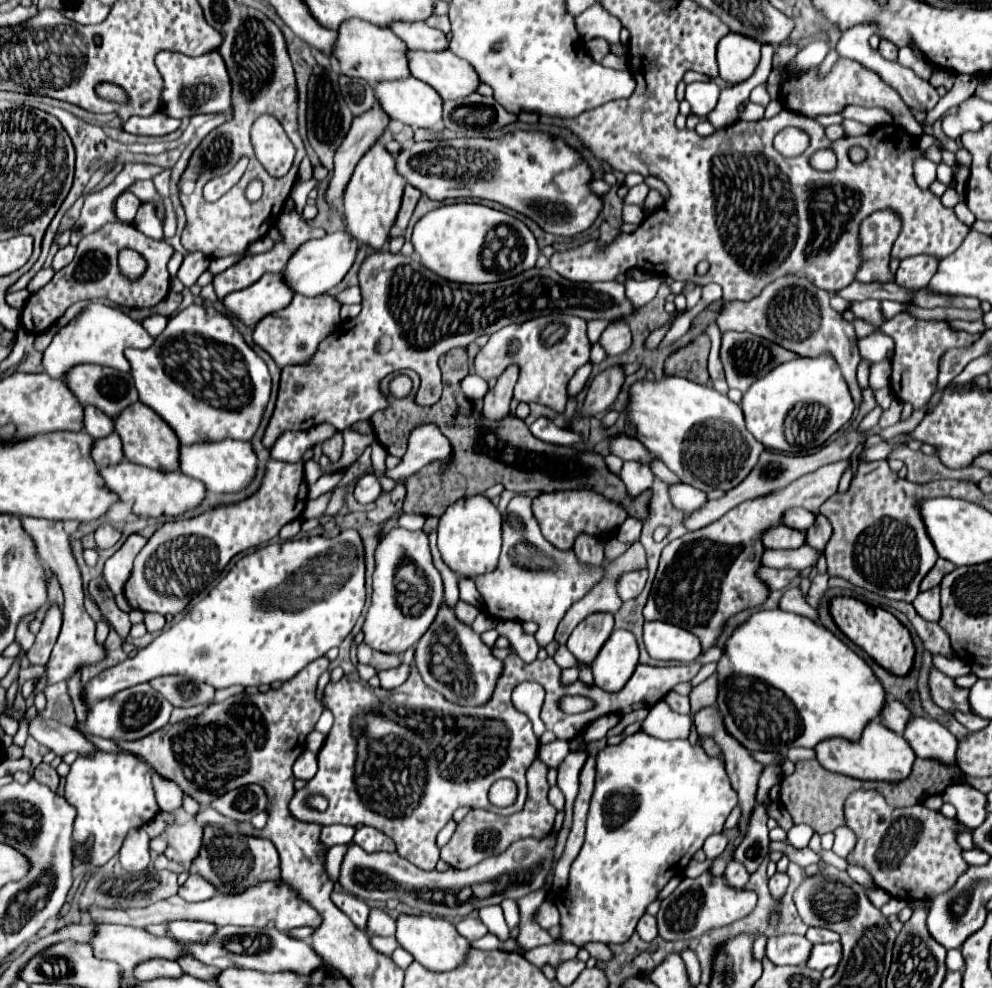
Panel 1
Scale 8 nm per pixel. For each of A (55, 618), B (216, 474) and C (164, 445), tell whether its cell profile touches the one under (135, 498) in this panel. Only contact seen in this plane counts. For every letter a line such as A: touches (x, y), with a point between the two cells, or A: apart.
A: apart
B: touches (195, 479)
C: touches (149, 467)

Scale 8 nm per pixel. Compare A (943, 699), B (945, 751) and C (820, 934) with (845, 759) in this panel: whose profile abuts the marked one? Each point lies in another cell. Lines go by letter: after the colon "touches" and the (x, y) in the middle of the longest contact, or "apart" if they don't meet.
A: apart
B: touches (908, 744)
C: apart

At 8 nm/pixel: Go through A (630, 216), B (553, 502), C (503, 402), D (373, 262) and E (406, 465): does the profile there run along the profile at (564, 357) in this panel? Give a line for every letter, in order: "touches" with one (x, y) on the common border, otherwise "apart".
A: apart
B: apart
C: touches (507, 366)
D: touches (539, 316)
E: apart

